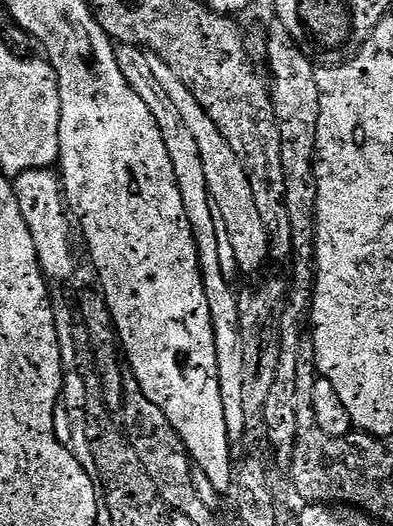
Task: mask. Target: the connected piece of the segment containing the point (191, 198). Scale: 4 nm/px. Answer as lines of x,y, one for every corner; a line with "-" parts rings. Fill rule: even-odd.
115,44
115,58
117,70
125,74
125,82
149,106
153,118
157,122
157,130
161,130
161,138
165,138
165,150
169,152
169,162
173,164
173,174
177,186
181,190
181,202
183,203
183,216
187,220
187,227
191,230
191,237
194,240
213,240
213,228
209,222
207,208
211,205
211,195
205,182
205,170
201,167
201,156
197,151
197,142
193,142
193,134
185,130
185,122
177,114
177,110
167,100
167,96
155,83
153,70
149,70
147,61
148,53
135,44

